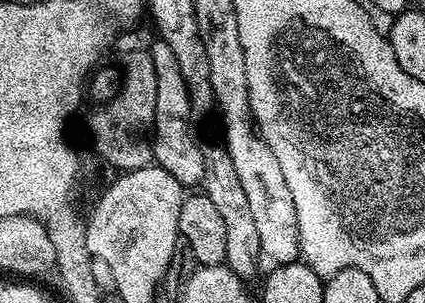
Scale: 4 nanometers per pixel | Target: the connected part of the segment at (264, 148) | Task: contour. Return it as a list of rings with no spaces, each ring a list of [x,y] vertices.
[[[245,120],[228,122],[220,141],[226,148],[241,186],[244,187],[253,220],[256,222],[261,252],[266,257],[270,256],[274,265],[286,265],[300,257],[296,203],[292,203],[292,191],[288,191],[288,183],[284,183],[284,171],[280,168],[276,155],[272,155],[272,147],[268,147],[253,120]]]

